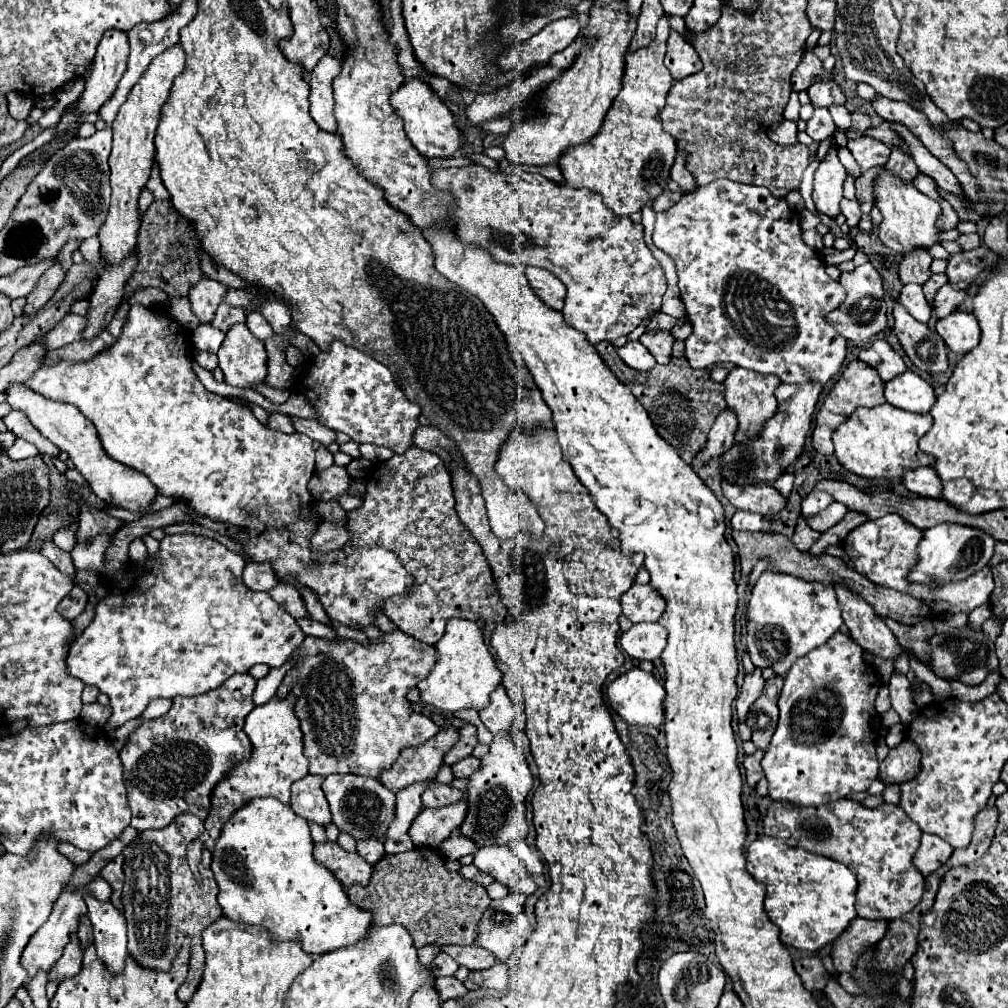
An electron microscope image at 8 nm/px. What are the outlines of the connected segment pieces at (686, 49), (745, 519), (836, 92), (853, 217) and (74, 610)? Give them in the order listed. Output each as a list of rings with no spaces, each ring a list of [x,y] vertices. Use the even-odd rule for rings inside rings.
[[[671,32],[667,40],[667,54],[665,54],[665,66],[669,68],[673,80],[681,80],[685,76],[697,74],[703,64],[695,52],[695,48],[681,38],[681,34]]]
[[[737,510],[731,518],[731,528],[733,530],[747,530],[747,532],[761,532],[761,530],[765,530],[765,518],[761,514]]]
[[[815,82],[809,90],[807,90],[811,104],[815,108],[829,108],[831,104],[845,104],[845,96],[841,92],[841,88],[837,86],[837,82]]]
[[[843,200],[843,202],[841,202],[841,212],[845,214],[849,228],[857,228],[857,224],[859,224],[859,220],[861,220],[859,204],[853,202],[853,200]]]
[[[74,585],[73,590],[59,602],[57,612],[65,616],[65,620],[75,620],[87,606],[88,595],[78,586]]]

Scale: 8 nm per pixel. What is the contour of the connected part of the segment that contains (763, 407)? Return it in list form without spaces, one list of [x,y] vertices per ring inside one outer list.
[[[733,368],[723,384],[725,384],[727,408],[733,410],[737,416],[735,440],[747,442],[747,440],[759,438],[761,430],[765,428],[765,422],[773,418],[773,414],[777,412],[777,398],[773,392],[781,382],[777,380],[777,376],[757,376],[757,372],[749,372],[745,368]]]

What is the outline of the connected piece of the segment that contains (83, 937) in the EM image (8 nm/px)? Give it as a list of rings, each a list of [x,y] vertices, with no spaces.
[[[87,916],[80,920],[77,935],[79,936],[83,951],[93,943],[92,924]]]

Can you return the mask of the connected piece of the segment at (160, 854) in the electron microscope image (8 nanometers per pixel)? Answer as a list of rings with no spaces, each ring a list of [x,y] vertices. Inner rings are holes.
[[[185,812],[177,816],[169,826],[159,830],[145,830],[139,832],[139,836],[125,846],[123,856],[123,872],[125,872],[125,884],[123,884],[123,910],[127,918],[127,936],[129,936],[129,954],[147,968],[155,970],[167,970],[165,966],[171,962],[171,956],[177,954],[177,948],[181,946],[181,936],[189,936],[191,940],[191,958],[189,958],[189,974],[183,986],[179,988],[179,998],[187,1002],[193,992],[197,990],[203,966],[205,966],[205,954],[201,948],[201,932],[215,920],[221,918],[221,906],[217,902],[217,882],[211,872],[211,852],[205,848],[199,868],[201,868],[201,880],[195,880],[193,872],[187,866],[187,844],[203,832],[203,820],[193,816],[191,812]]]

